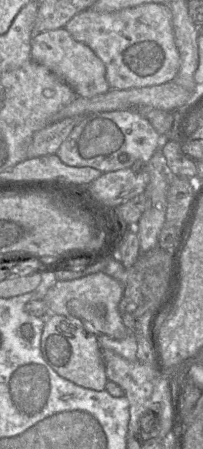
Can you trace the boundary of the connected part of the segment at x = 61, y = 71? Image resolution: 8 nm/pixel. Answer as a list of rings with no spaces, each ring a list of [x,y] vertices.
[[[65,28],[34,33],[31,40],[31,60],[52,71],[75,92],[77,97],[91,98],[108,92],[103,61],[87,45],[76,41]]]

